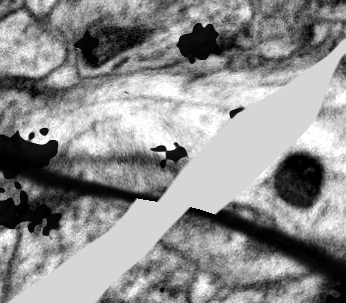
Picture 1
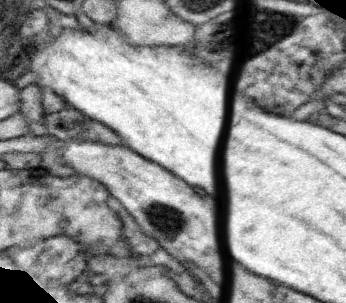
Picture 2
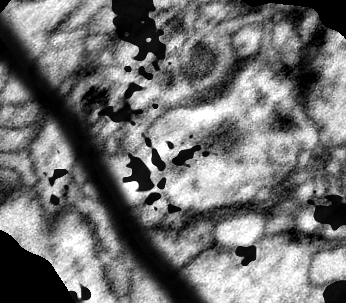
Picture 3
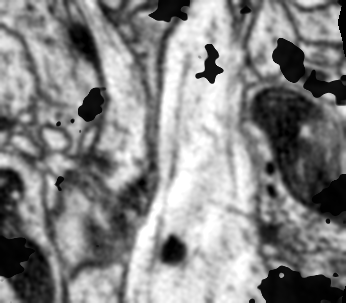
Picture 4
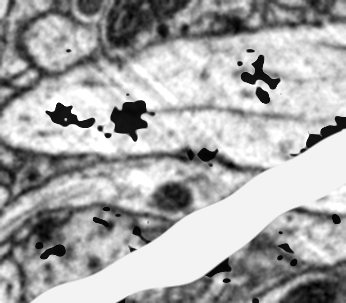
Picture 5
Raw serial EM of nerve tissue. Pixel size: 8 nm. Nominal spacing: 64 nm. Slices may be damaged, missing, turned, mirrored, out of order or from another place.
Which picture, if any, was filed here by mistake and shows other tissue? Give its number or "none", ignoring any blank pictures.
3

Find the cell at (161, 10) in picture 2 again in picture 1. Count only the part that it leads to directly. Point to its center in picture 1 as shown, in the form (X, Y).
(15, 47)

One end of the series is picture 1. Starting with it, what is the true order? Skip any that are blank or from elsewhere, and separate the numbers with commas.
1, 4, 5, 2

